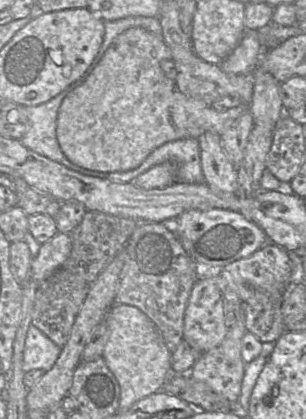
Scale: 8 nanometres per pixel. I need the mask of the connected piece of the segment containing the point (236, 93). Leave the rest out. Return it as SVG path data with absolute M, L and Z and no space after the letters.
M131 27L112 41L85 80L62 101L57 116L57 141L68 160L84 169L105 173L132 170L167 142L198 139L206 132L221 136L236 119L250 111L253 88L253 71L226 73L219 64L206 62L197 56L193 48L171 50L162 35Z

